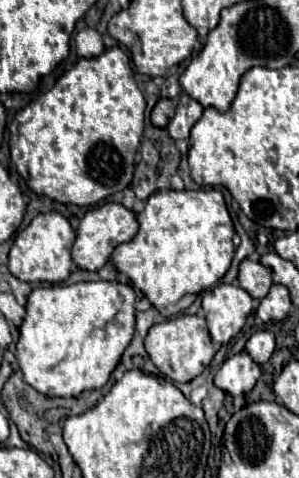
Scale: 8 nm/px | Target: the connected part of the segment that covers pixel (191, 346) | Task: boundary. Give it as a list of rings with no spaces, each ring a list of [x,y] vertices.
[[[178,315],[164,323],[152,325],[144,345],[152,363],[160,369],[160,373],[178,383],[188,383],[194,377],[198,377],[216,355],[216,349],[212,345],[212,339],[206,327],[206,319],[202,315]]]

